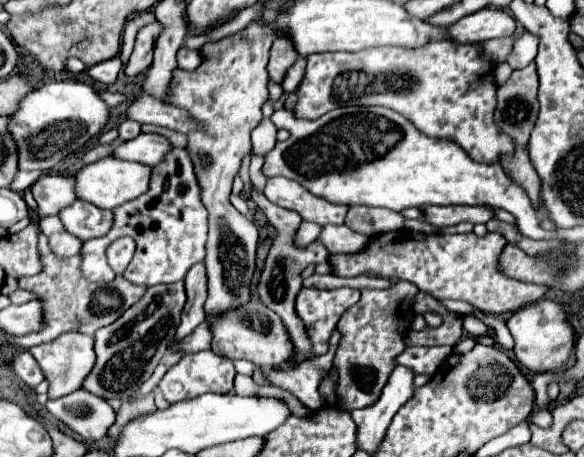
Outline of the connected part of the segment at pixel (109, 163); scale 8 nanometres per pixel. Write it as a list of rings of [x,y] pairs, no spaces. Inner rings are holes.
[[[114,157],[100,159],[92,165],[86,165],[82,171],[76,173],[76,183],[78,183],[78,199],[86,199],[98,207],[120,207],[126,201],[136,199],[138,195],[144,195],[148,191],[148,183],[152,177],[152,167],[144,163],[134,163],[134,161],[122,161]]]

